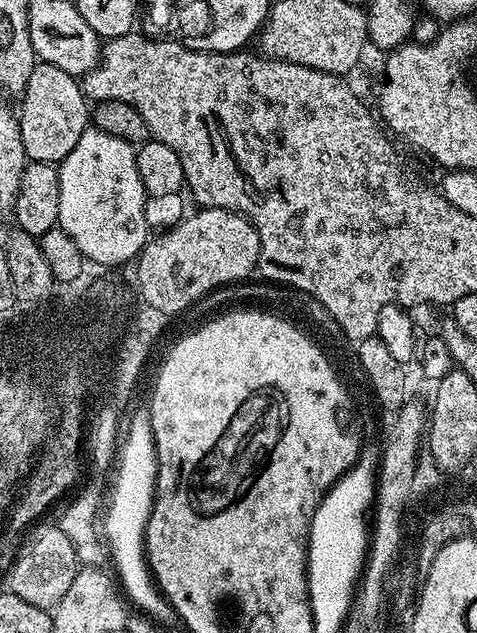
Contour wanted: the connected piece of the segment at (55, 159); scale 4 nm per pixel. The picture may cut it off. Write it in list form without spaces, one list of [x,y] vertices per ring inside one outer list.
[[[37,62],[19,103],[22,145],[26,145],[26,153],[33,163],[60,164],[70,149],[78,145],[78,137],[82,137],[82,133],[90,126],[90,103],[81,80],[58,69],[58,65]]]

